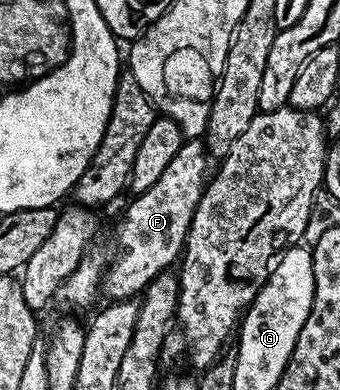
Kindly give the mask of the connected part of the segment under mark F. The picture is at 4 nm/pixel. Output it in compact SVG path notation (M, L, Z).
M183 141L180 152L176 152L168 168L164 168L160 180L156 180L148 192L137 195L134 203L123 212L122 223L118 226L118 246L122 251L109 259L102 278L101 293L105 297L107 294L107 299L130 300L141 295L155 276L167 273L173 267L170 265L179 261L194 209L206 191L209 161L205 141Z

